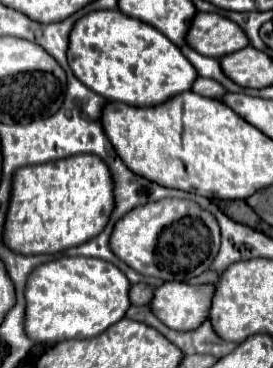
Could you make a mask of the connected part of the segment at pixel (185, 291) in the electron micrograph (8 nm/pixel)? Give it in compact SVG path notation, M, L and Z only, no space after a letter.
M169 281L155 289L151 311L171 329L195 331L209 317L215 285L187 285Z

